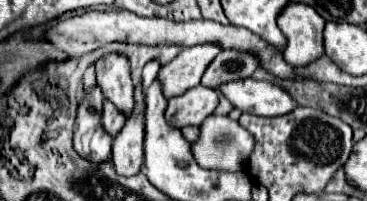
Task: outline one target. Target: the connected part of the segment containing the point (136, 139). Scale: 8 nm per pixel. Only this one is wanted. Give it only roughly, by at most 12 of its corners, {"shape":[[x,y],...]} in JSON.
{"shape":[[144,88],[112,144],[112,164],[132,176],[144,162]]}

